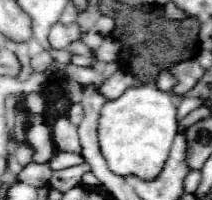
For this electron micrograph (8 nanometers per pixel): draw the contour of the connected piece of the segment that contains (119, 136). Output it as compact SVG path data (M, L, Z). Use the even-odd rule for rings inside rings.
M155 86L125 90L117 100L107 102L99 118L99 146L111 172L119 176L135 174L141 180L157 178L169 158L177 134L177 108L173 96Z

